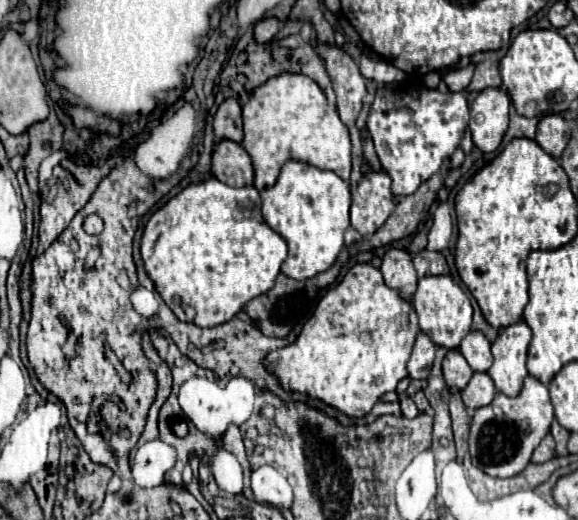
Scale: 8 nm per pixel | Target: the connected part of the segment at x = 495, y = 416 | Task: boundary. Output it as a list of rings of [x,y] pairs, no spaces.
[[[528,375],[524,387],[516,397],[496,393],[494,401],[486,407],[480,407],[470,425],[470,455],[472,463],[488,473],[490,477],[514,477],[518,475],[532,457],[532,451],[548,435],[554,421],[554,409],[550,403],[548,387],[536,377]]]

